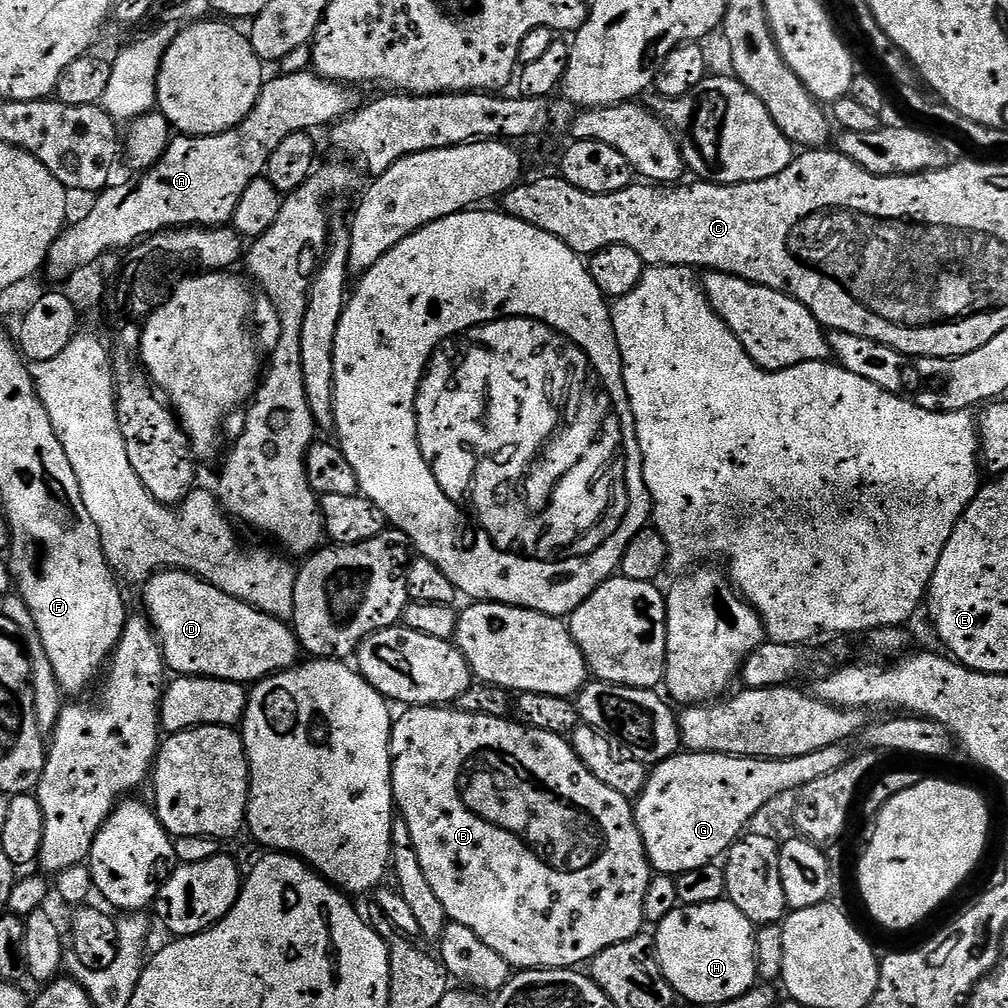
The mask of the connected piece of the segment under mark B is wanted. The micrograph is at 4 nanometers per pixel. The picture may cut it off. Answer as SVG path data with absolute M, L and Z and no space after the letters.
M421 704L419 706L405 707L401 712L404 713L402 713L401 716L399 713L399 715L395 717L392 725L392 798L399 815L406 822L411 832L412 845L418 854L418 860L422 862L422 870L427 876L427 881L432 885L434 894L438 894L438 902L442 902L442 906L446 910L446 914L451 923L466 926L466 930L474 930L474 934L478 934L478 938L482 938L482 942L486 942L486 946L490 946L490 950L498 950L498 954L502 954L502 958L506 958L506 962L511 964L513 969L516 970L531 970L533 968L576 968L577 966L584 966L592 961L595 956L602 954L602 950L606 950L618 942L626 942L630 938L639 936L645 931L644 903L646 902L646 890L654 875L654 869L652 865L648 863L648 855L644 849L644 840L641 838L640 831L636 825L633 801L627 796L618 794L618 790L610 790L610 786L606 786L606 782L598 782L598 778L594 778L592 771L584 765L582 758L578 758L578 754L572 749L571 743L569 743L561 733L529 728L527 724L517 722L512 718L461 712L459 707L456 706Z

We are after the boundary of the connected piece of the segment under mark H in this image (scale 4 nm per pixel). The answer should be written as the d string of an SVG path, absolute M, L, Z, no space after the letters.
M727 898L709 904L686 904L655 925L658 962L683 999L685 996L692 1004L719 1006L757 987L756 933L752 921Z

